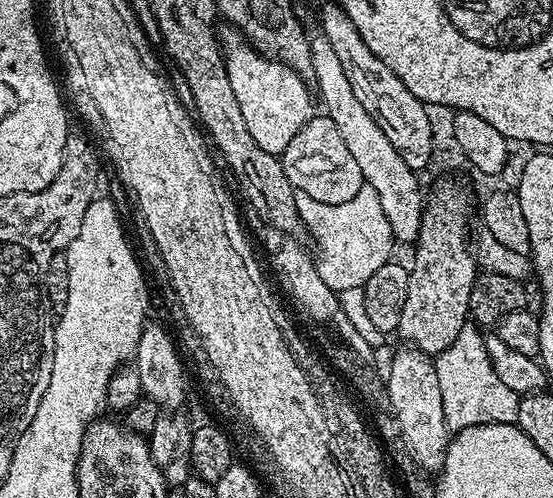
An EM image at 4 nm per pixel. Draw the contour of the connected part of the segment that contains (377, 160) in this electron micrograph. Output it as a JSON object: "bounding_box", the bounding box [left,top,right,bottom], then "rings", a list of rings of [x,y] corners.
{"bounding_box":[309,29,425,244],"rings":[[[320,29],[312,32],[309,48],[313,54],[313,70],[311,73],[313,77],[317,77],[317,95],[320,100],[323,99],[325,114],[334,121],[335,127],[339,130],[339,135],[346,142],[347,149],[351,152],[351,157],[358,162],[359,171],[365,179],[364,184],[375,189],[375,193],[379,195],[380,205],[383,208],[383,213],[386,214],[387,223],[391,227],[394,240],[398,244],[414,244],[420,233],[420,223],[425,206],[425,195],[421,193],[418,174],[403,161],[403,157],[399,156],[399,151],[388,140],[383,129],[379,129],[375,119],[360,104],[359,97],[352,90],[351,81],[347,81],[347,73],[343,73],[343,64],[339,61],[339,56],[335,54],[335,49],[331,49],[331,41],[327,41],[327,37]]]}

